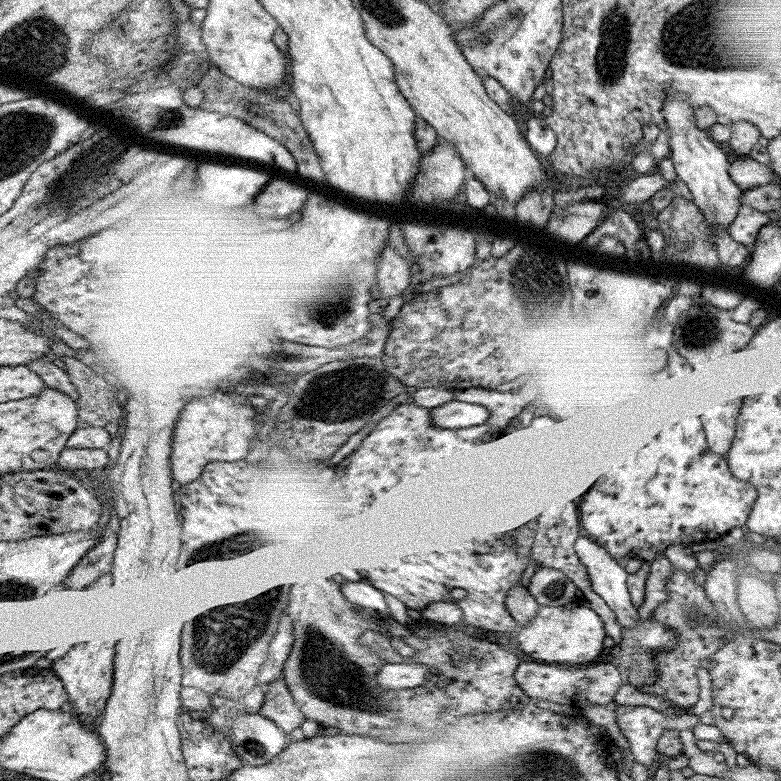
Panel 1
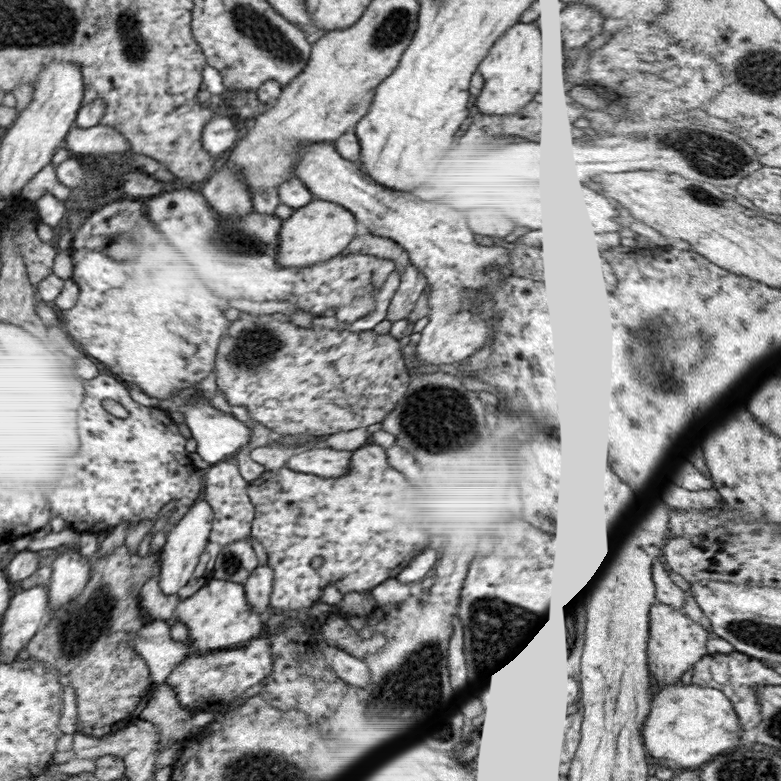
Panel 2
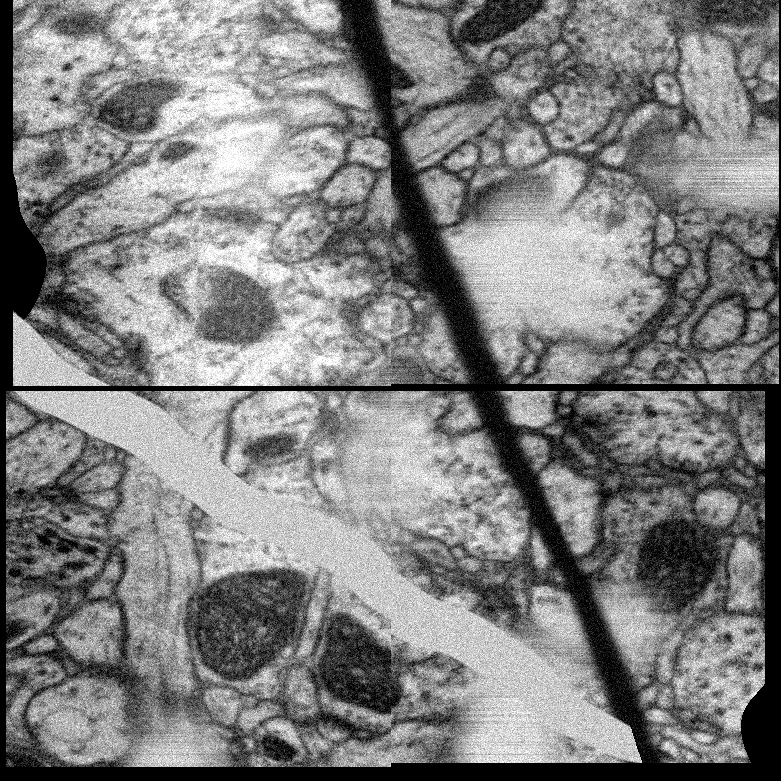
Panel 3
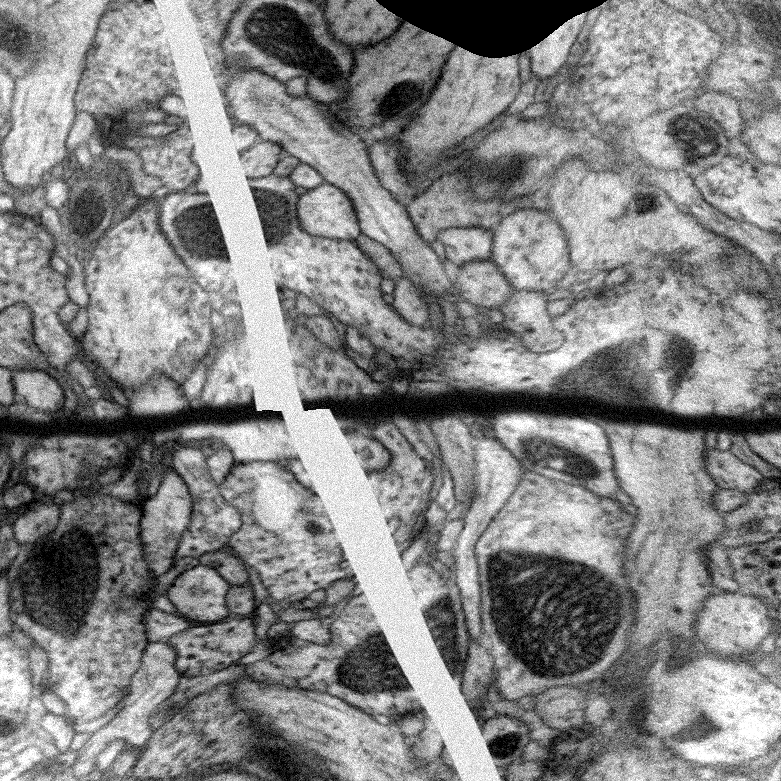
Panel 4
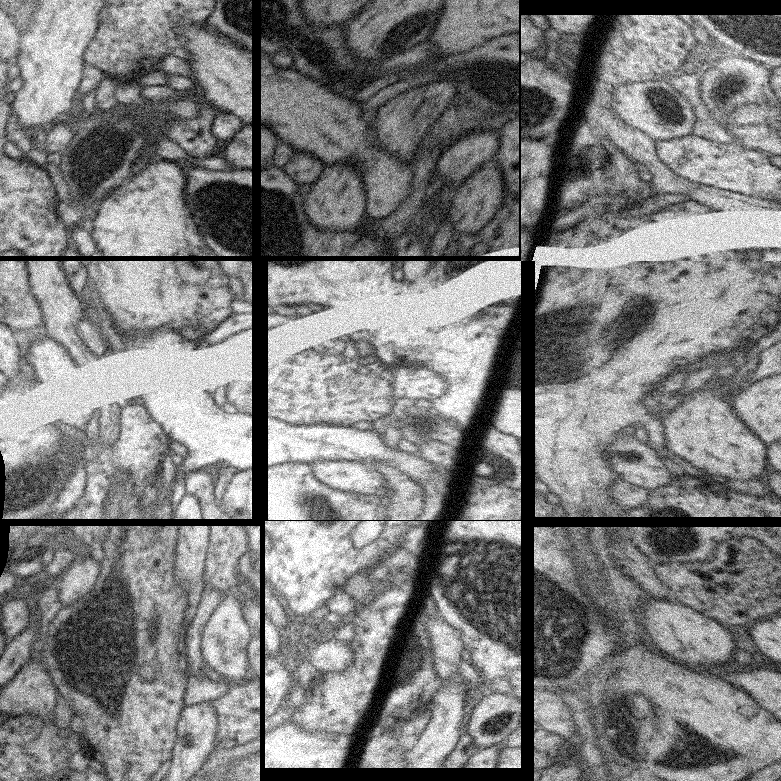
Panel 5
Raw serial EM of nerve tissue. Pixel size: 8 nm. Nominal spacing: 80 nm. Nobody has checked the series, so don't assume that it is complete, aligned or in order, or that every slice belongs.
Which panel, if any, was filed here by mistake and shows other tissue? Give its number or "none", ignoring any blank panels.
none

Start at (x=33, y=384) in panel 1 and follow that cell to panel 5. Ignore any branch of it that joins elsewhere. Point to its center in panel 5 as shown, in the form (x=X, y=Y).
(x=773, y=405)

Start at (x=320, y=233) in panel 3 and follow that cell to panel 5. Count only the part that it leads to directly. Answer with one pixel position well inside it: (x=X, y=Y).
(x=512, y=230)

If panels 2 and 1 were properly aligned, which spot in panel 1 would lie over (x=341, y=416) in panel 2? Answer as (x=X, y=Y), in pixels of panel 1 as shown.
(x=446, y=372)

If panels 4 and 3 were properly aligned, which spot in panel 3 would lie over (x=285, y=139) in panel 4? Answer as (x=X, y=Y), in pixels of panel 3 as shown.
(x=501, y=113)

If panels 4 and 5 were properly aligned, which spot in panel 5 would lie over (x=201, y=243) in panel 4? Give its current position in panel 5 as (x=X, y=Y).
(x=228, y=228)

